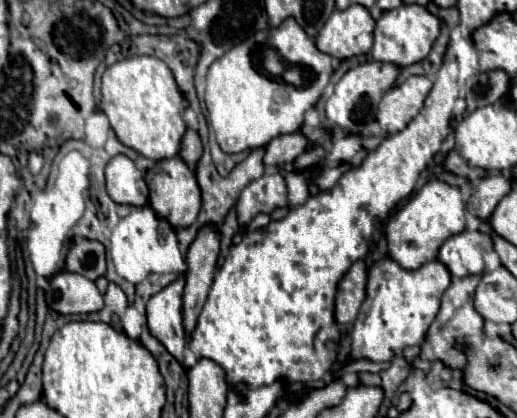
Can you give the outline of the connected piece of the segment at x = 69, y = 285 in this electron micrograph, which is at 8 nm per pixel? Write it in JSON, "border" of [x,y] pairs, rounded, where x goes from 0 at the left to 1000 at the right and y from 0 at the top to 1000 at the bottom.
{"border":[[[116,648],[97,667],[97,706],[93,706],[93,730],[112,744],[112,749],[182,749],[201,734],[201,715],[186,687],[182,672],[170,672],[162,658],[135,653],[135,648]]]}

